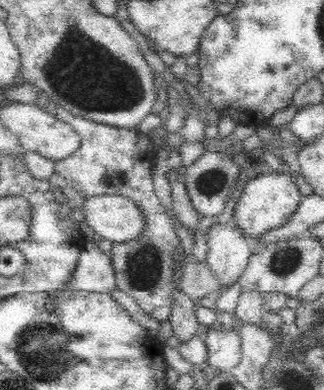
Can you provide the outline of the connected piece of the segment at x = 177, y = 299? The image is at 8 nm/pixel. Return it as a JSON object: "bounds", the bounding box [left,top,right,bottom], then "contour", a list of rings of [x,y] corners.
{"bounds":[168,287,201,342],"contour":[[[177,287],[172,294],[172,307],[168,321],[172,326],[173,334],[179,342],[185,342],[193,338],[201,328],[201,324],[195,317],[197,307],[181,287]]]}

